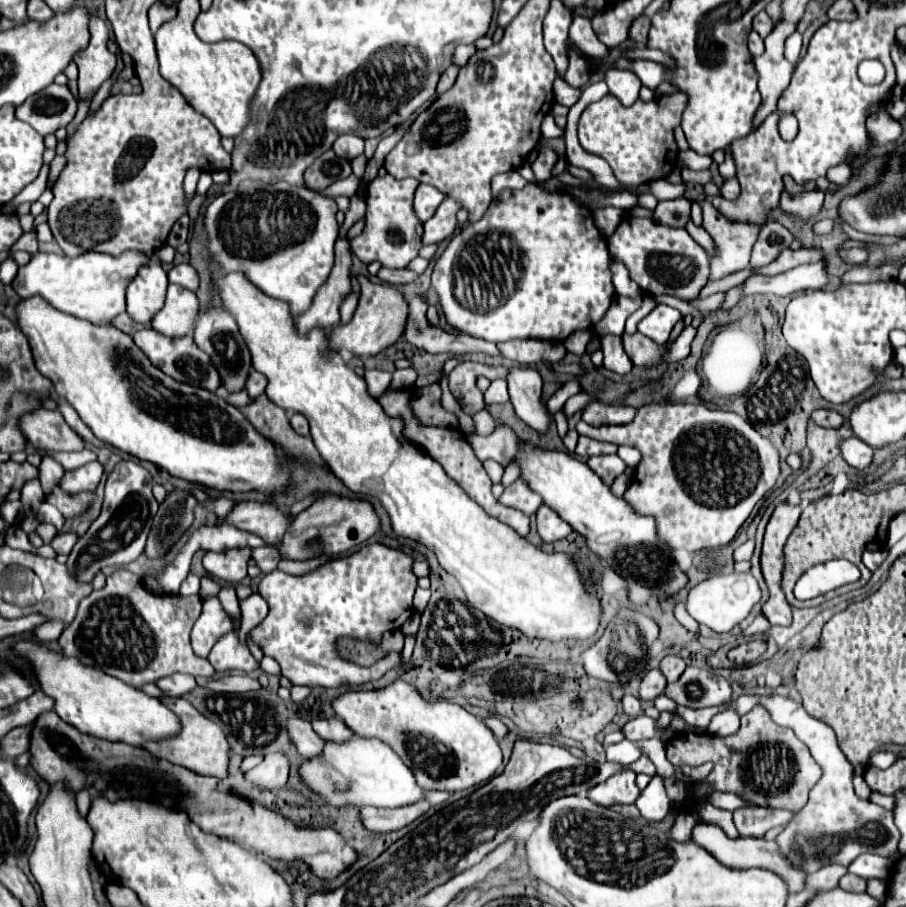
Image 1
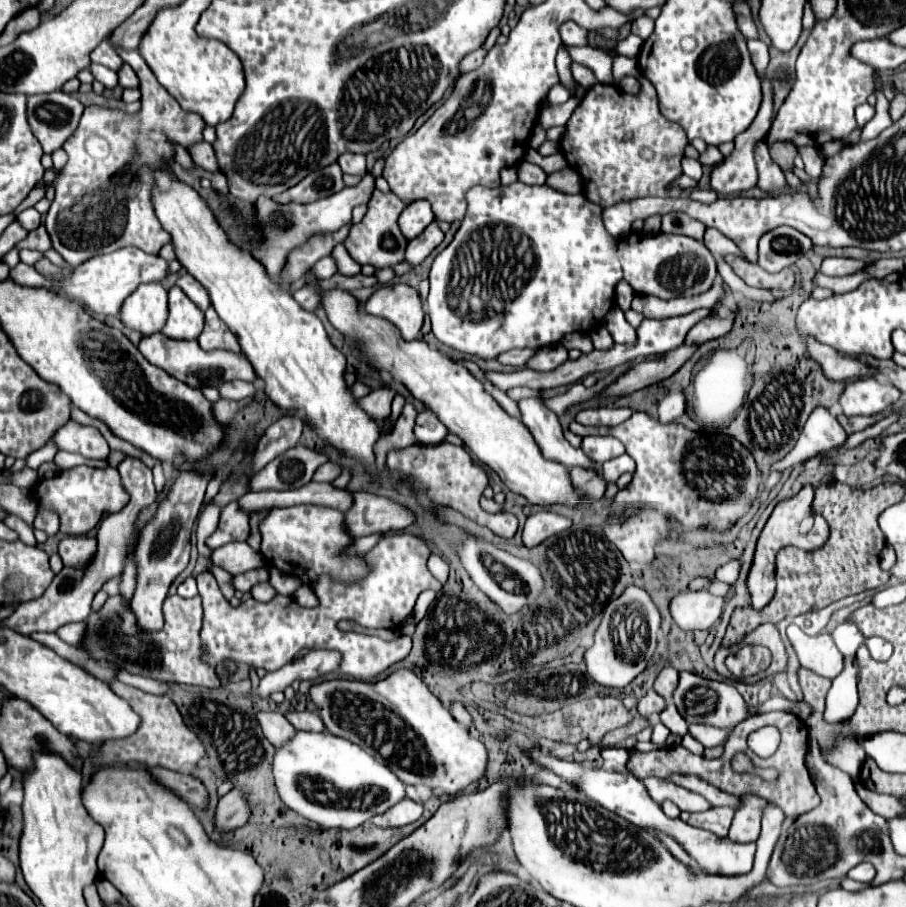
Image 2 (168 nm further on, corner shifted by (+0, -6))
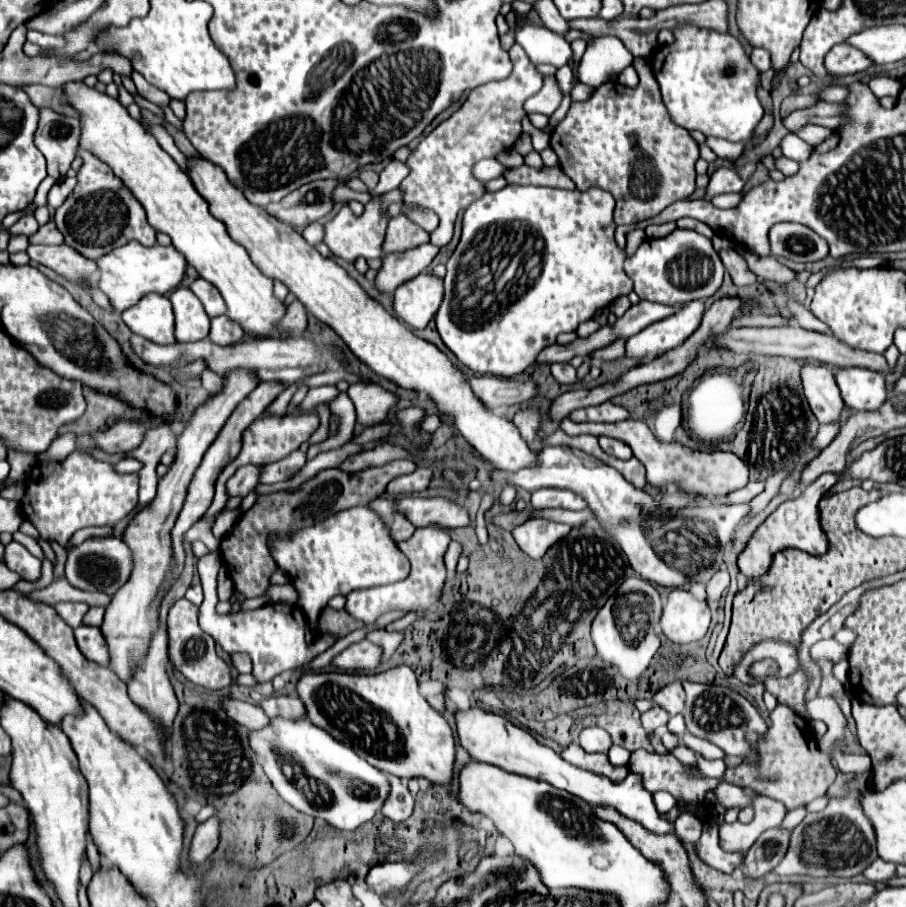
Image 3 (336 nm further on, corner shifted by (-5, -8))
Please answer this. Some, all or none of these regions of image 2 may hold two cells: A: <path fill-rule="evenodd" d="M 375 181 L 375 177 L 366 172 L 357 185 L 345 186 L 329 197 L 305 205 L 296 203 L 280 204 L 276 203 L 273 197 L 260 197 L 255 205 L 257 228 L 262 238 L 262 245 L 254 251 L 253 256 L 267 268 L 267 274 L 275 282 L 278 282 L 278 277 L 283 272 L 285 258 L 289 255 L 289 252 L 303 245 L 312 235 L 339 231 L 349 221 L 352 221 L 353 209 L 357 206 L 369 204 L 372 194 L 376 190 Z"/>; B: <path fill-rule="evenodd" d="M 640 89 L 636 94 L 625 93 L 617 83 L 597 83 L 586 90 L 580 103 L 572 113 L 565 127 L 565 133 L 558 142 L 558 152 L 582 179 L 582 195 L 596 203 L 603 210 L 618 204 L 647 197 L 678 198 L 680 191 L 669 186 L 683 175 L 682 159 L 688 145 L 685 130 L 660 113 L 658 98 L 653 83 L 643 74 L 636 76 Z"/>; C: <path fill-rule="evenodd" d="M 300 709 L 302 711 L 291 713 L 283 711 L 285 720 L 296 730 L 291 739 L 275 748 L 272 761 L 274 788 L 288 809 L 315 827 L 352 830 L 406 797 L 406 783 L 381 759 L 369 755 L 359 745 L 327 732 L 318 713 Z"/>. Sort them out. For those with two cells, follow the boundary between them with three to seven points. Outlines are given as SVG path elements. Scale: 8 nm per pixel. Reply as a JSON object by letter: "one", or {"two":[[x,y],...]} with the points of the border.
{"A":"one","B":"one","C":{"two":[[296,730],[311,730],[325,730]]}}

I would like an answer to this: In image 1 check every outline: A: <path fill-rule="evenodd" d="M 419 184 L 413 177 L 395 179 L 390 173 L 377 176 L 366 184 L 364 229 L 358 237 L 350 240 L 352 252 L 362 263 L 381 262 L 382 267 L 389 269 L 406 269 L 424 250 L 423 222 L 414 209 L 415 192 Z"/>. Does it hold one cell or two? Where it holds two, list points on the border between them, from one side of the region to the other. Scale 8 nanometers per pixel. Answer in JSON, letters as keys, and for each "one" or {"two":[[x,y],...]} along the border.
{"A":"one"}

